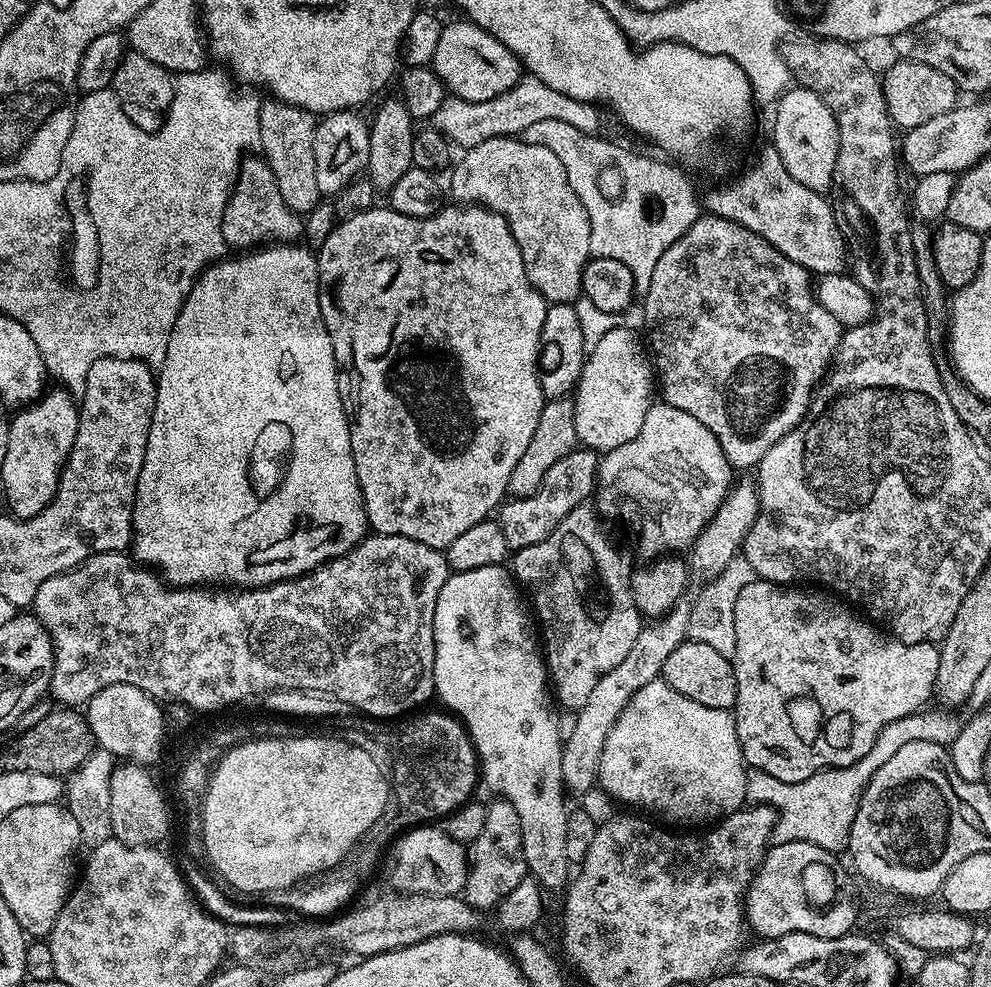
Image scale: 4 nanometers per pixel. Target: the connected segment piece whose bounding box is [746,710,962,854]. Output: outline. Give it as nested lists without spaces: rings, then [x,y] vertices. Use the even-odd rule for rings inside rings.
[[[921,710],[910,714],[906,718],[898,718],[885,725],[877,734],[876,740],[869,746],[869,750],[859,761],[852,763],[848,767],[841,768],[825,768],[822,772],[815,772],[810,778],[806,778],[802,782],[782,782],[778,778],[774,778],[770,774],[766,774],[757,768],[751,769],[746,778],[746,794],[748,800],[753,805],[766,804],[773,812],[776,813],[776,826],[774,829],[774,840],[777,845],[788,846],[793,840],[801,840],[802,842],[810,842],[814,846],[822,846],[822,850],[833,854],[843,853],[848,847],[848,839],[850,838],[850,826],[854,826],[854,814],[860,805],[860,796],[864,793],[864,787],[868,784],[868,779],[876,773],[882,766],[886,766],[886,762],[890,762],[890,757],[896,751],[902,750],[902,746],[906,746],[906,742],[934,742],[935,744],[943,744],[950,746],[958,738],[960,727],[962,725],[961,718],[951,716],[948,712],[928,712],[929,710]]]

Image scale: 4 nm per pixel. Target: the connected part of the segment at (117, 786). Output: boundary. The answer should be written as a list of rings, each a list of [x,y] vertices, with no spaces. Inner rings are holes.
[[[135,762],[121,763],[110,778],[110,822],[112,836],[129,848],[159,845],[168,832],[168,804],[147,767]]]

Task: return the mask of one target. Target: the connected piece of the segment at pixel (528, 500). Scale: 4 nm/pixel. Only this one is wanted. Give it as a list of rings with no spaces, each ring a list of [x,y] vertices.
[[[577,450],[566,454],[550,470],[546,470],[546,478],[542,478],[540,489],[529,496],[509,499],[501,503],[498,509],[498,523],[502,534],[506,534],[509,549],[534,546],[534,542],[542,542],[570,514],[570,510],[589,499],[588,495],[596,488],[598,456],[595,451]]]

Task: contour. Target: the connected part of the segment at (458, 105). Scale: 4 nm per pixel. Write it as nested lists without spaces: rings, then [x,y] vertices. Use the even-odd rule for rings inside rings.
[[[531,74],[521,75],[520,81],[513,88],[507,88],[502,94],[486,102],[466,102],[452,96],[440,103],[438,110],[430,118],[433,129],[443,133],[453,145],[461,144],[467,150],[486,142],[495,136],[519,137],[534,122],[543,122],[545,118],[555,118],[558,122],[570,122],[580,132],[595,133],[596,111],[593,105],[575,100],[558,90],[546,86],[538,77]]]

